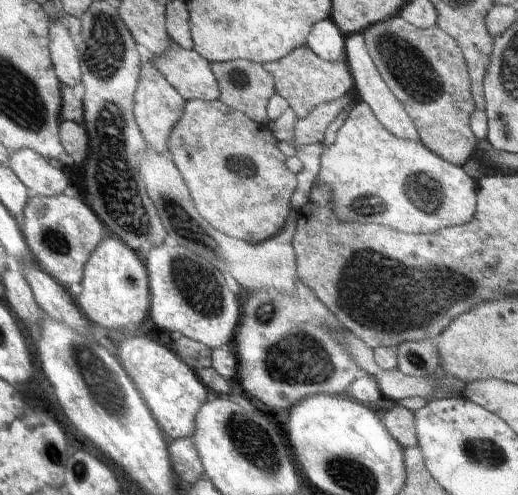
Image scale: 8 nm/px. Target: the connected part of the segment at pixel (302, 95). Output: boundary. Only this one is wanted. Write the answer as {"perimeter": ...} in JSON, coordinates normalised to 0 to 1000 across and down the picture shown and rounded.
{"perimeter":[[[593,89],[571,95],[539,123],[510,127],[508,139],[523,147],[533,190],[558,208],[573,240],[593,236],[612,212],[666,196],[683,170],[668,123],[635,127],[608,111]]]}

